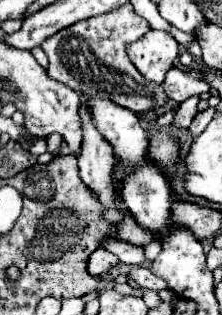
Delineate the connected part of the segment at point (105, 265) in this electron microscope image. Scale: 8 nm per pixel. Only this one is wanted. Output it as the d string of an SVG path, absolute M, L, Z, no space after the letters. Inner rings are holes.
M99 249L99 251L95 251L95 253L91 255L89 265L87 265L87 271L89 271L91 275L101 275L101 273L109 271L111 267L115 267L117 263L119 263L117 255L113 255L113 253L109 253L109 251Z

